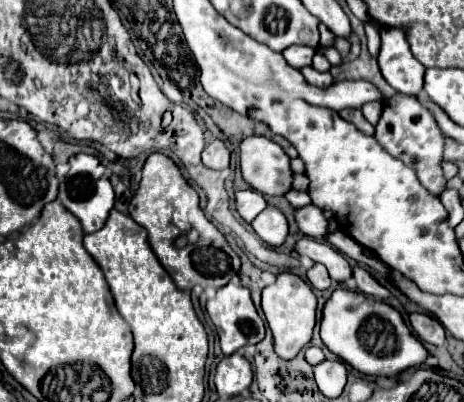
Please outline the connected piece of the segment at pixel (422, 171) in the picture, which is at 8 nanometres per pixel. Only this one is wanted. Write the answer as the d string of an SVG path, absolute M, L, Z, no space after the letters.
M396 94L390 100L386 100L374 138L390 156L402 160L406 166L416 170L418 180L422 182L422 186L428 192L432 192L434 196L440 196L446 190L446 178L442 176L442 168L440 168L444 136L434 120L434 116L430 116L430 112L426 112L426 108L422 108L422 104L418 104L416 96Z

